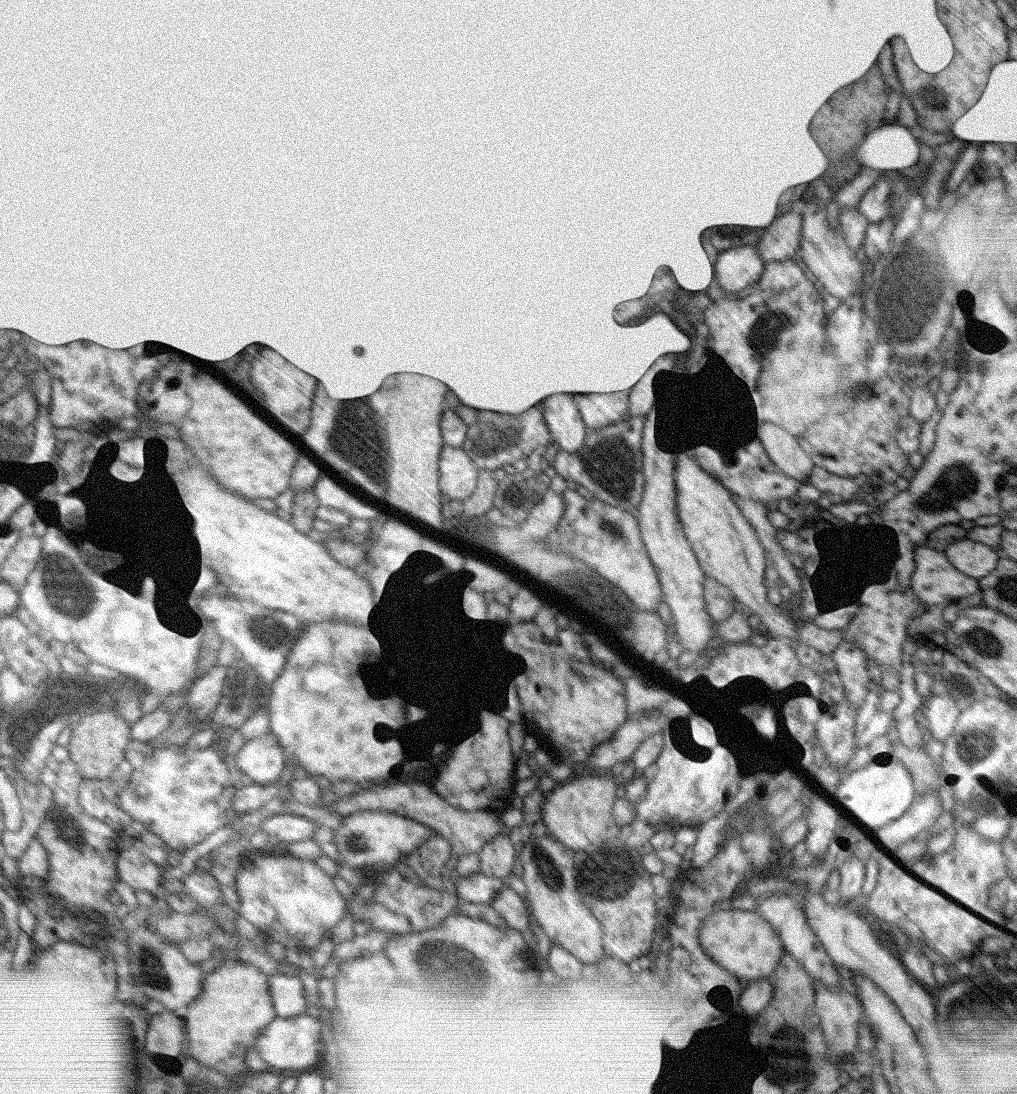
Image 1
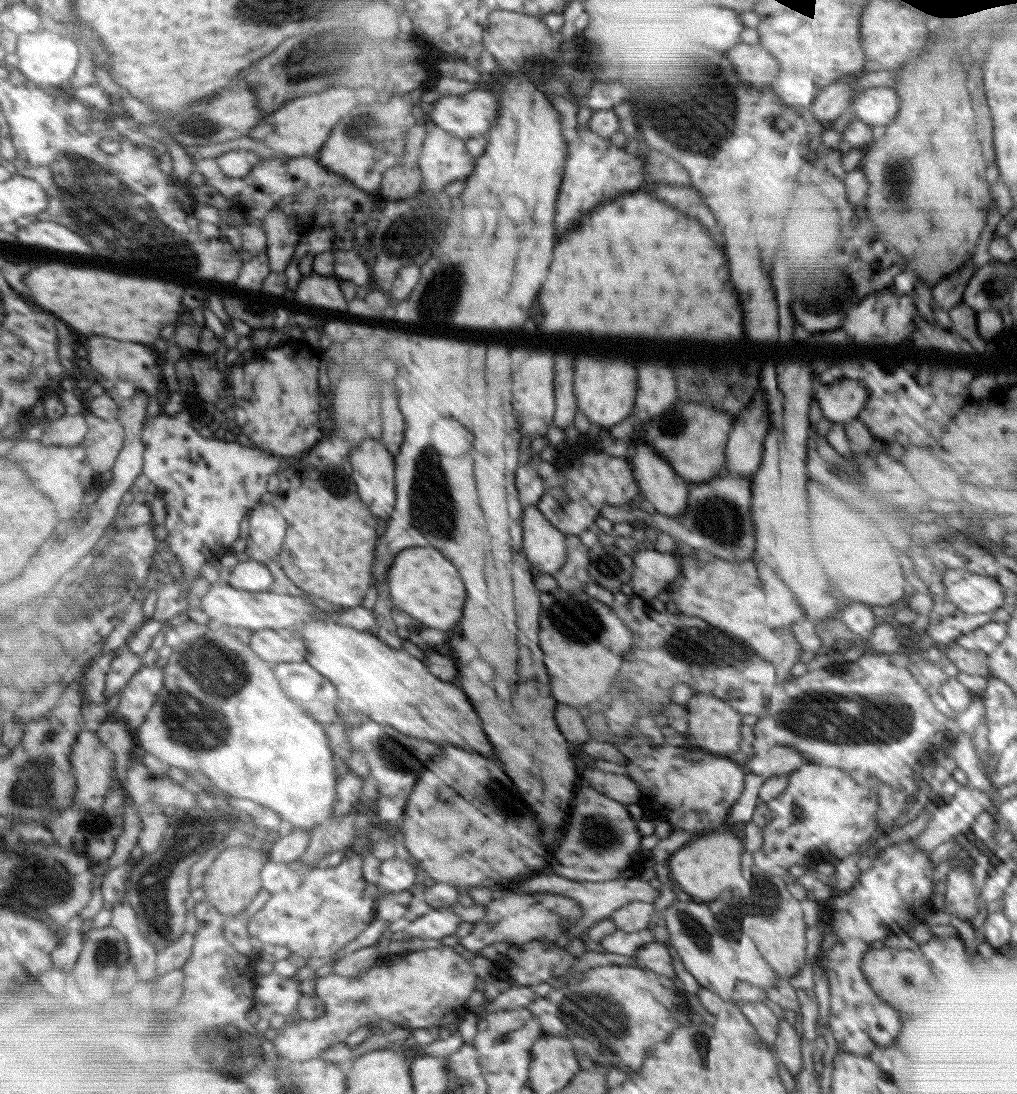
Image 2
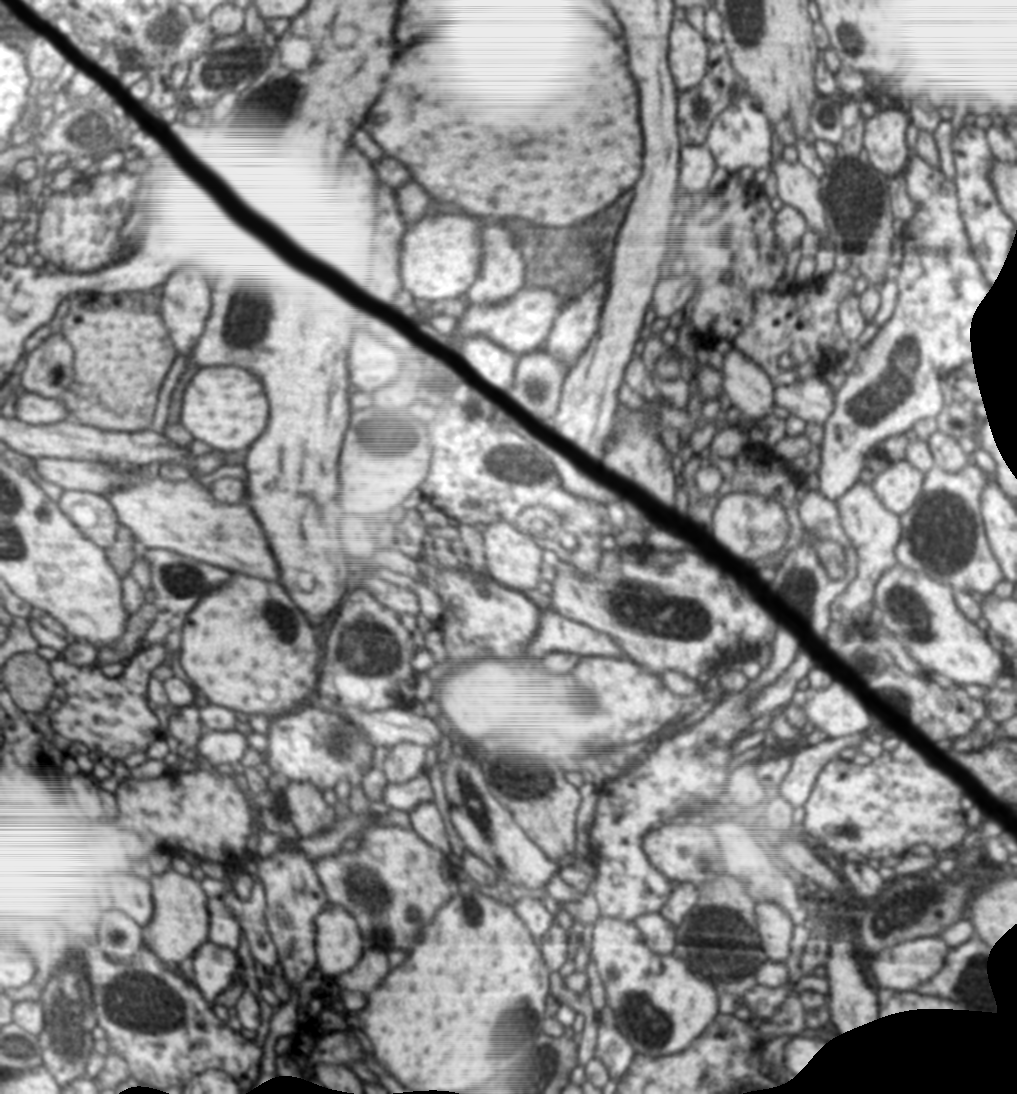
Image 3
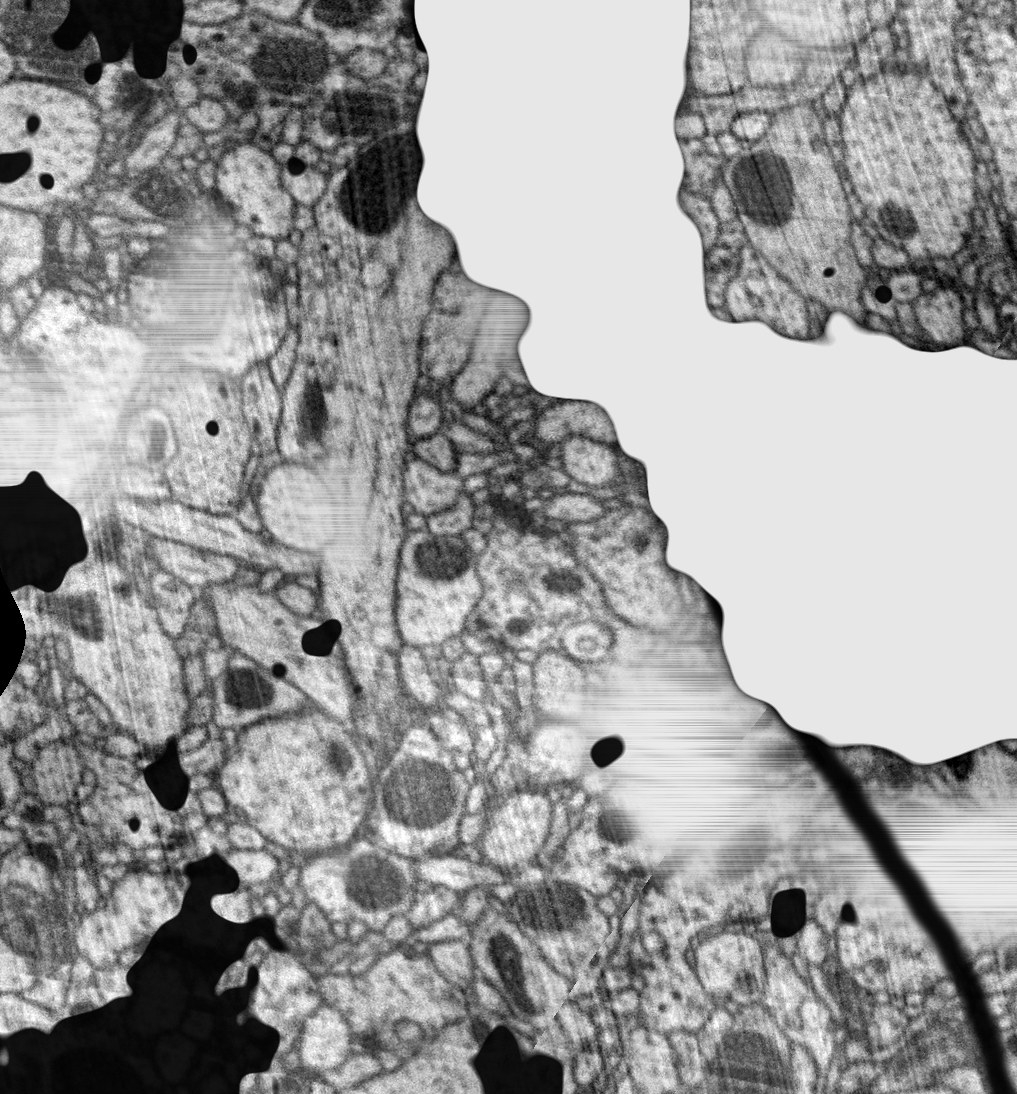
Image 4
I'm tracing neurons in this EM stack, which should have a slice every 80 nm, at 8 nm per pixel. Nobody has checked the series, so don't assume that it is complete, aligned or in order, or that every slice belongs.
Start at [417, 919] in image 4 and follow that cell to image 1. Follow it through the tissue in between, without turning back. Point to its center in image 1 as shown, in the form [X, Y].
[498, 858]

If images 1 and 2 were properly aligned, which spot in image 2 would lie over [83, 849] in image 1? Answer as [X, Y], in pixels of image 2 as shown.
[218, 981]

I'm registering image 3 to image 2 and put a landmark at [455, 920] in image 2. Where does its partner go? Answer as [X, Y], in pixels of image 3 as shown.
[233, 744]

